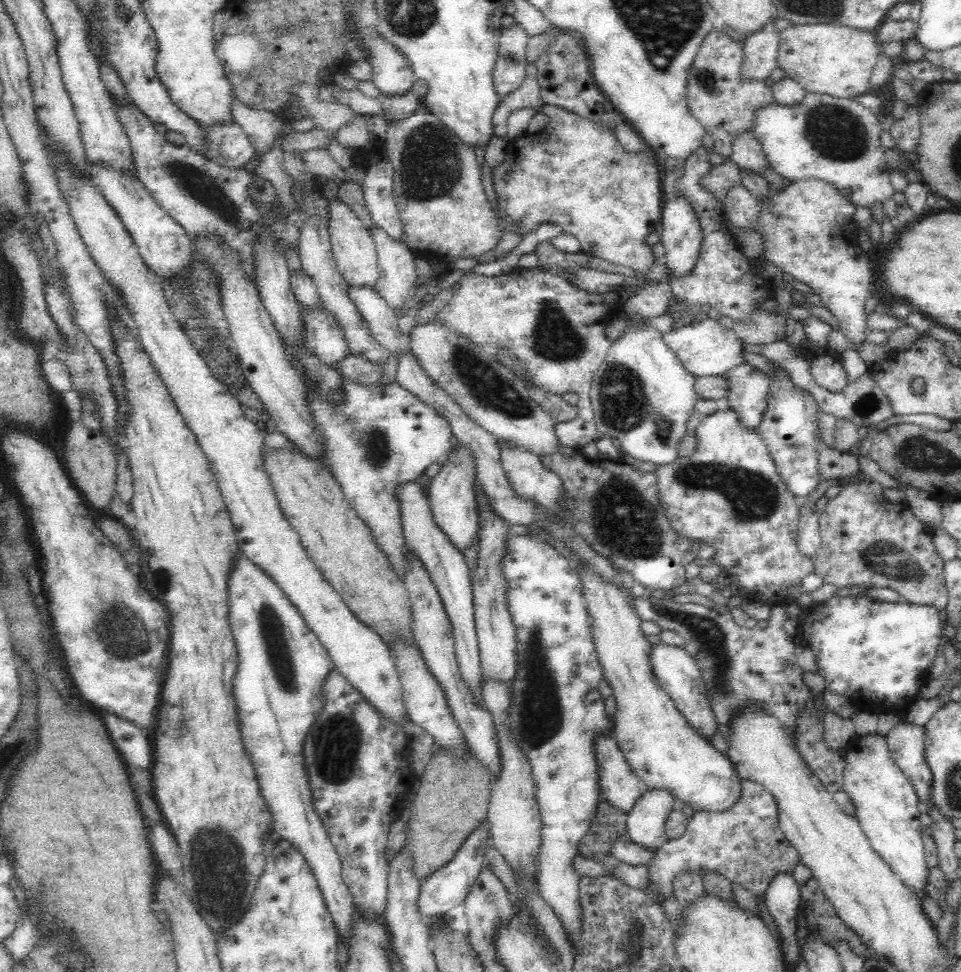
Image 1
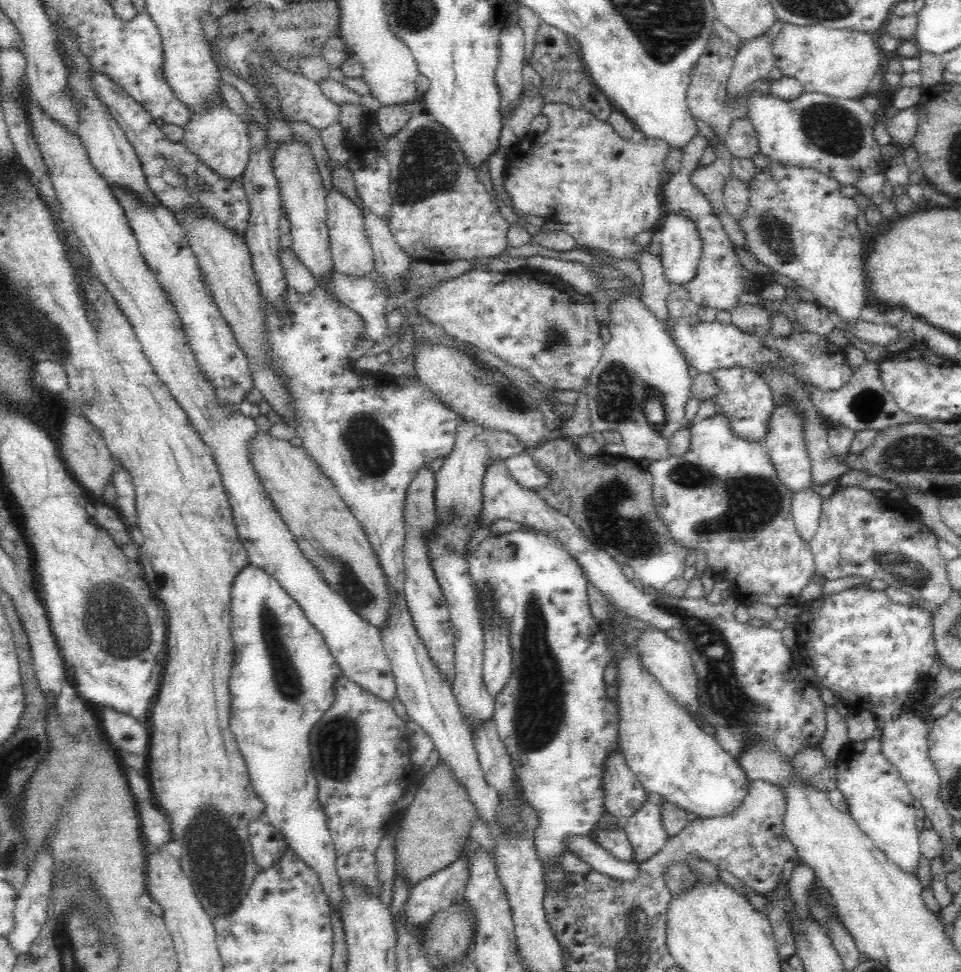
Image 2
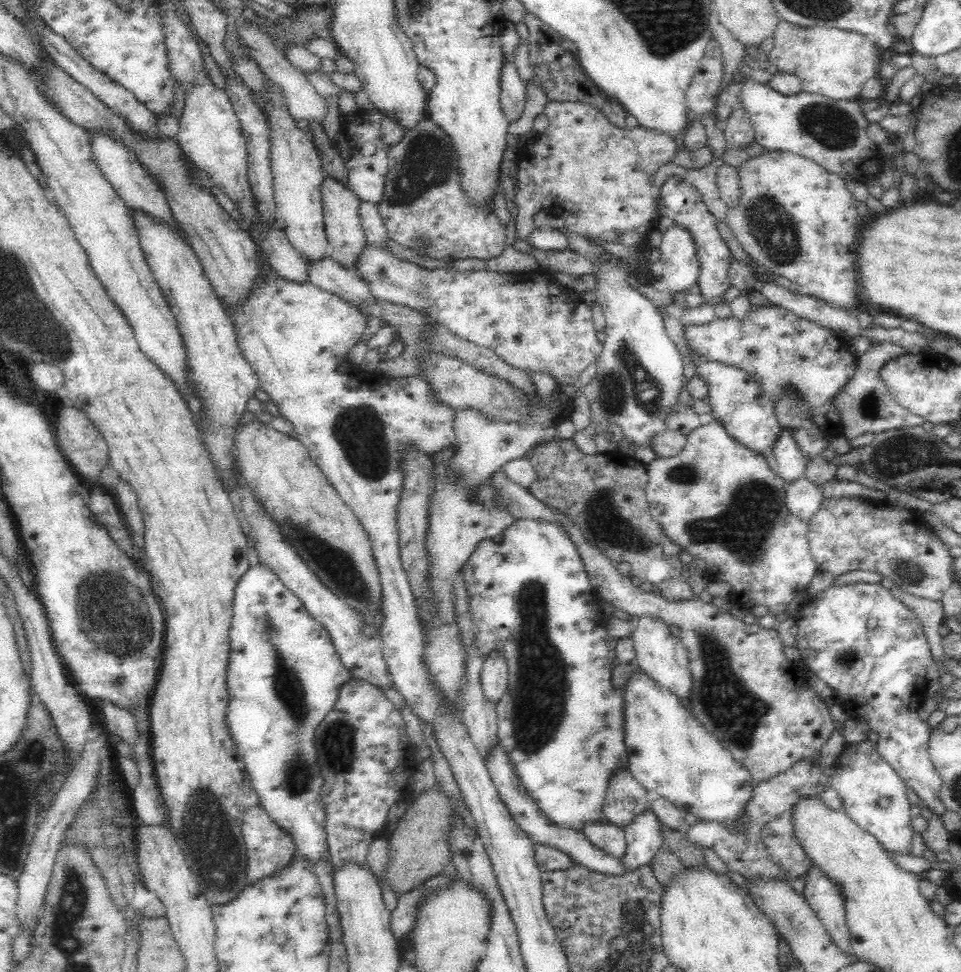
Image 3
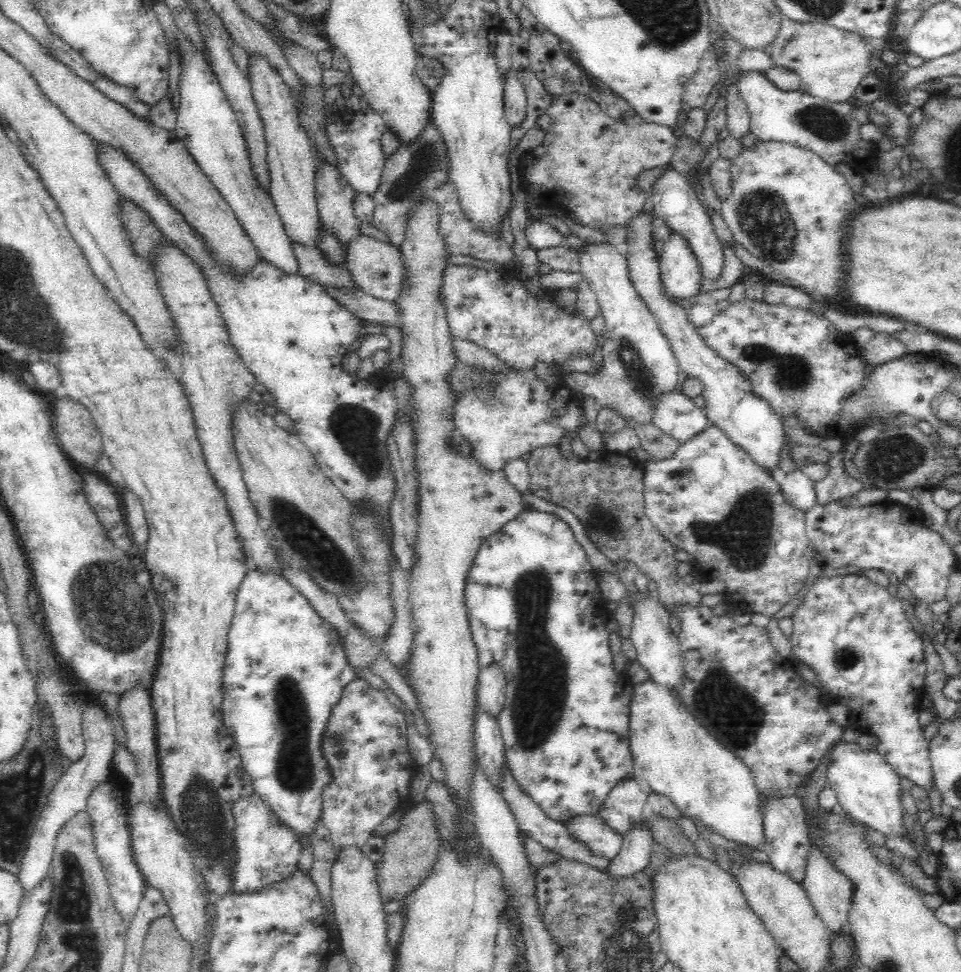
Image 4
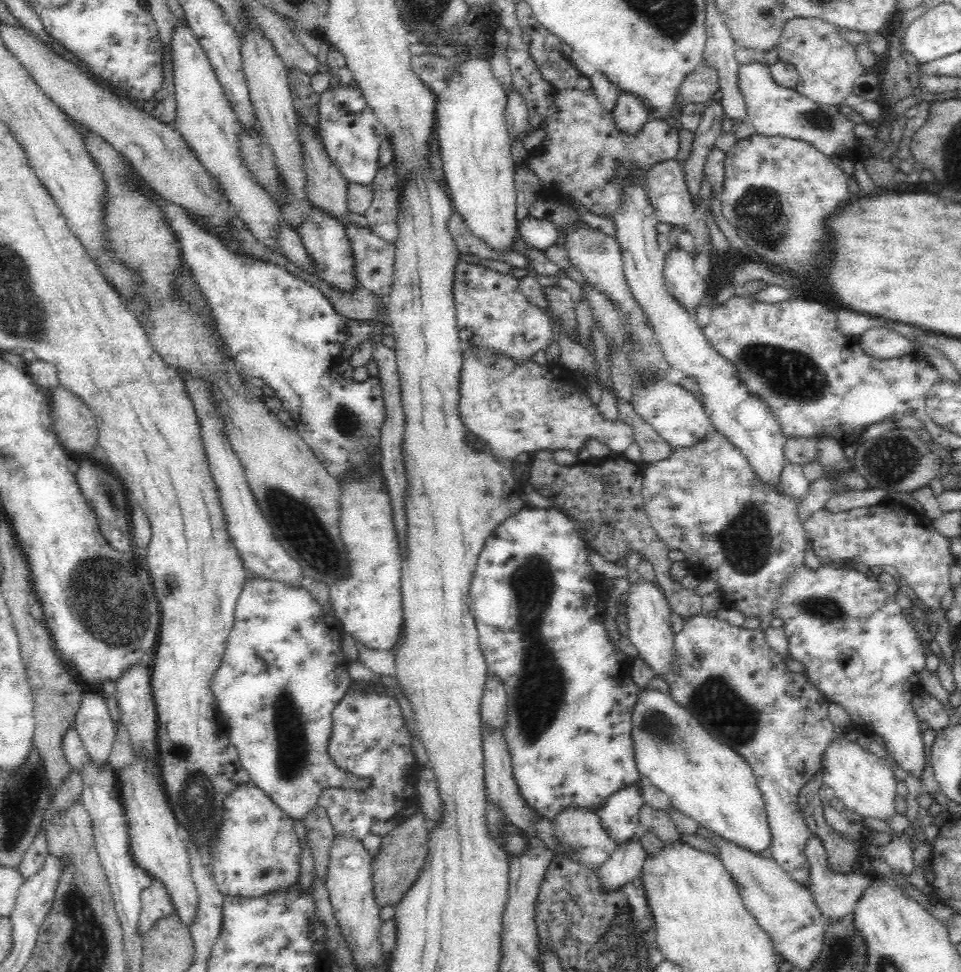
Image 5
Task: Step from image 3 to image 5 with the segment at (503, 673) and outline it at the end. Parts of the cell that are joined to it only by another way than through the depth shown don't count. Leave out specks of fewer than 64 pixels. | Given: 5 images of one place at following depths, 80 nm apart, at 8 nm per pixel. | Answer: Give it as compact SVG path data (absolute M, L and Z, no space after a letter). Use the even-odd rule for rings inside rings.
M486 674L484 691L480 704L482 723L500 729L505 726L507 718L507 691L504 683L495 674Z

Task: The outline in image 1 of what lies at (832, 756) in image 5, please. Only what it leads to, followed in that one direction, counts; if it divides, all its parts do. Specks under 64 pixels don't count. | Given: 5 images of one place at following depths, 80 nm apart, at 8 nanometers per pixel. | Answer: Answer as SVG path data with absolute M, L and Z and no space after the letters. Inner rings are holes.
M876 732L872 735L856 737L847 747L846 758L848 762L844 772L843 789L850 795L856 807L855 818L859 821L864 835L871 842L871 847L890 866L892 873L898 877L898 880L902 881L908 889L914 889L916 897L920 899L920 905L923 905L923 900L929 898L925 890L929 882L929 868L926 867L926 860L924 859L924 836L919 820L921 812L918 809L918 803L921 801L919 794L914 790L910 779L892 761L886 736Z

